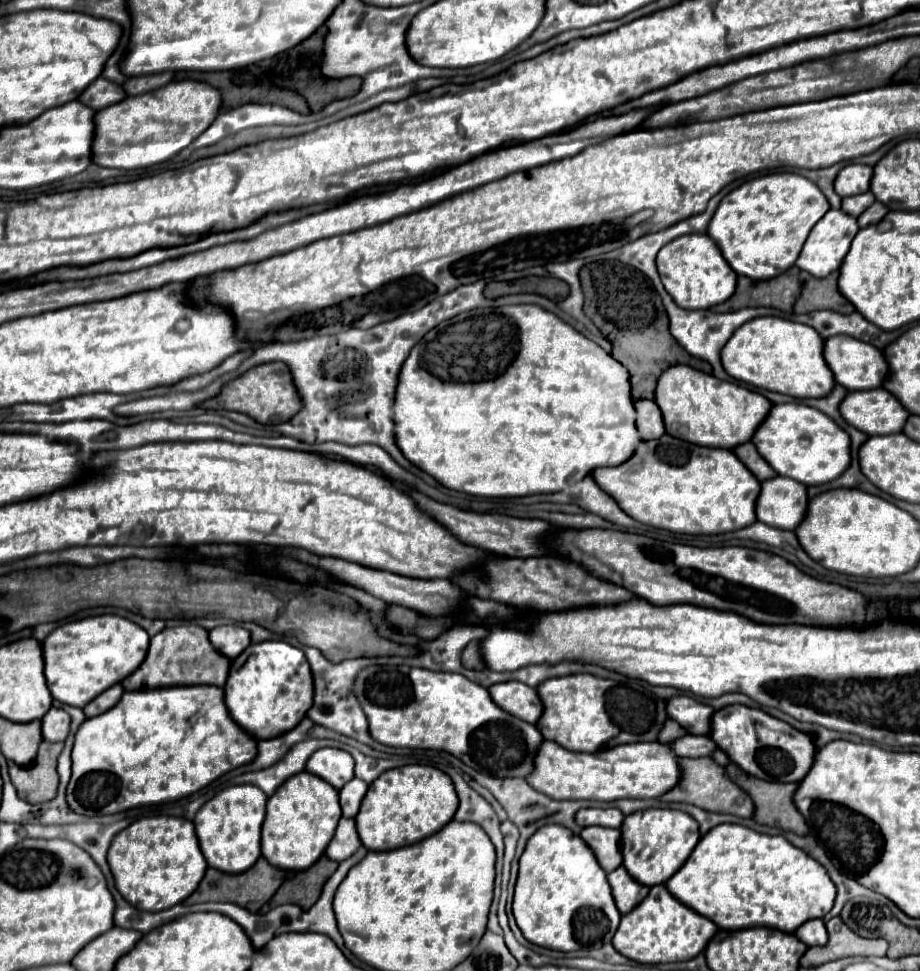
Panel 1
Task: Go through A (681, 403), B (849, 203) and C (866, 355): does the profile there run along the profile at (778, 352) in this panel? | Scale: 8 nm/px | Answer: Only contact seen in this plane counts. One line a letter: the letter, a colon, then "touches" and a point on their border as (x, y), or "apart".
A: touches (746, 385)
B: apart
C: touches (827, 363)

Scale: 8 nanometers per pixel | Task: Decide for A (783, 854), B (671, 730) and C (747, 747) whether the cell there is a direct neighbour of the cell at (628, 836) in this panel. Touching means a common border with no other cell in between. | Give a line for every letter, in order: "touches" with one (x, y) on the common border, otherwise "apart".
A: touches (685, 861)
B: apart
C: apart

